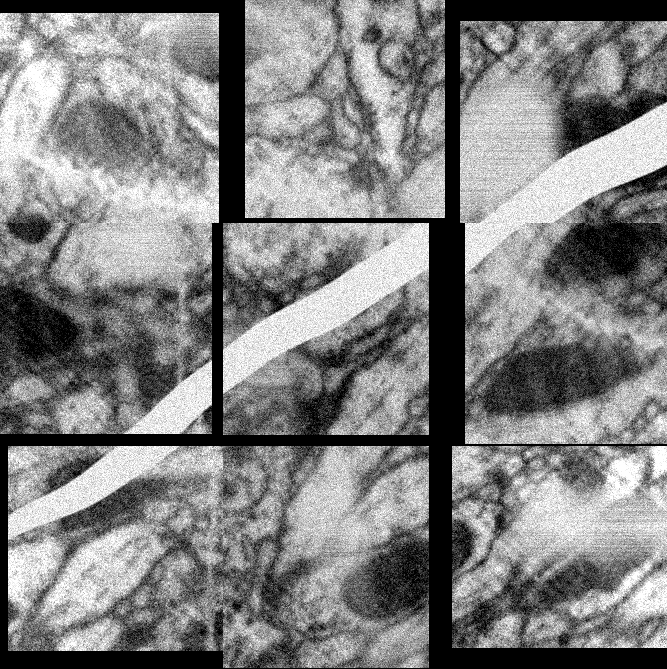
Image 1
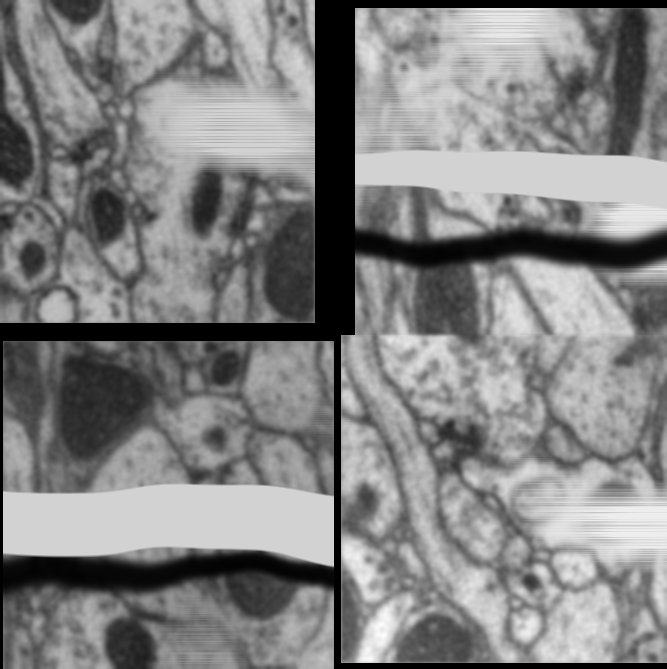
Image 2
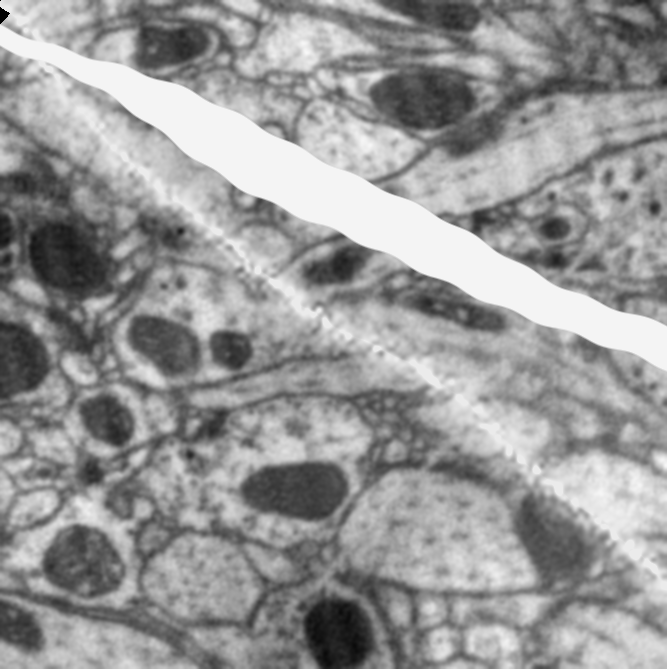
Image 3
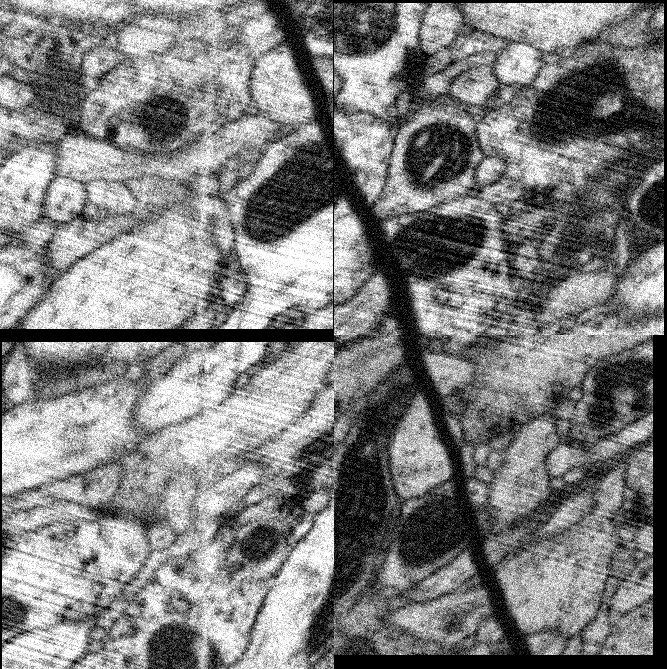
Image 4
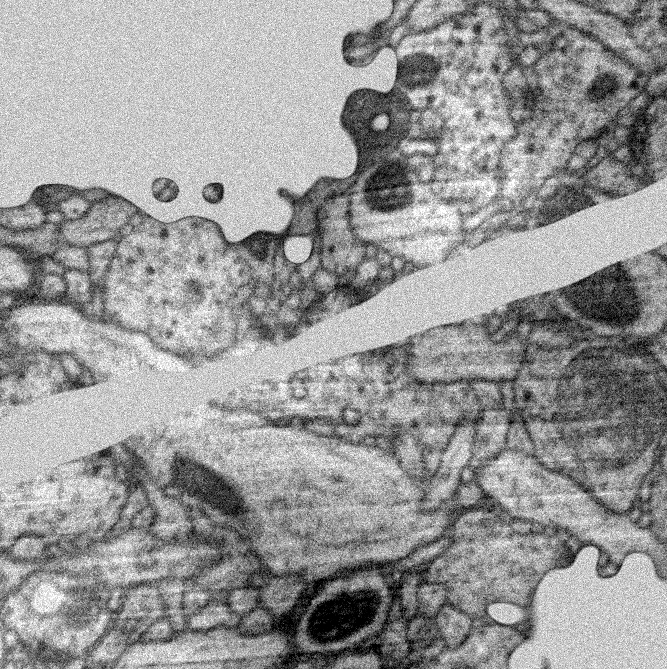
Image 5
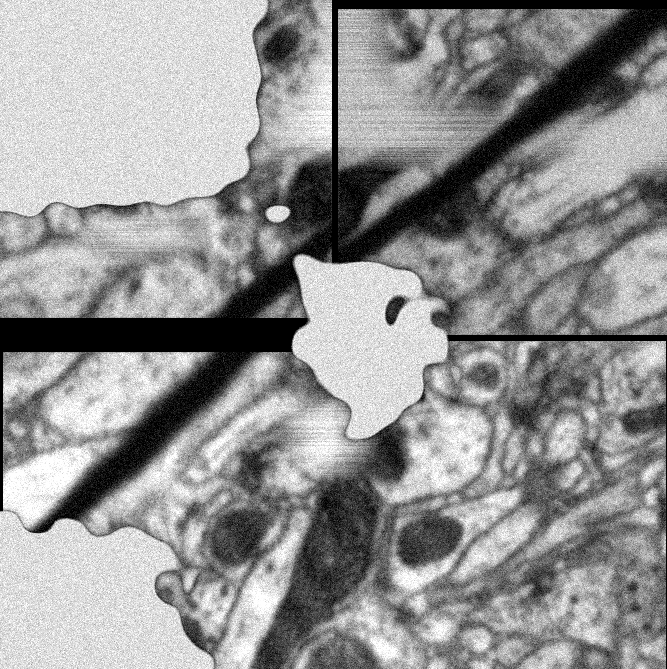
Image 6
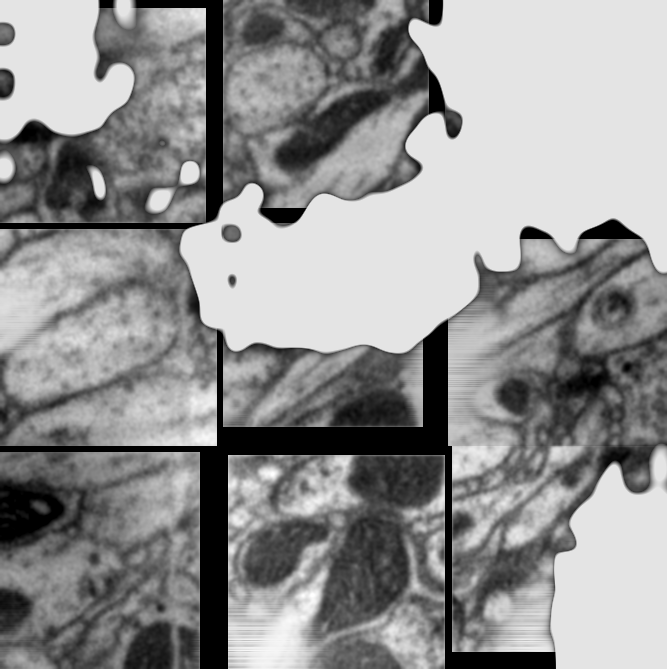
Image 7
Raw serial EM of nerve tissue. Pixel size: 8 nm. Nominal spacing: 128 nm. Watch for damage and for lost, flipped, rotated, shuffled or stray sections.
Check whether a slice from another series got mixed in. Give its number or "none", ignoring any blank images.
5

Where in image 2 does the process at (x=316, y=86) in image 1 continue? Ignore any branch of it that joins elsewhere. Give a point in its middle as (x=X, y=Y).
(x=561, y=448)

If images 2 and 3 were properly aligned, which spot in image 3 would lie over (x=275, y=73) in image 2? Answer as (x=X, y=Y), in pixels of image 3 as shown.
(x=258, y=303)

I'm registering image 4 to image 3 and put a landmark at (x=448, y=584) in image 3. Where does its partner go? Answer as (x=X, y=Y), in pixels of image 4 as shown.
(x=106, y=240)

